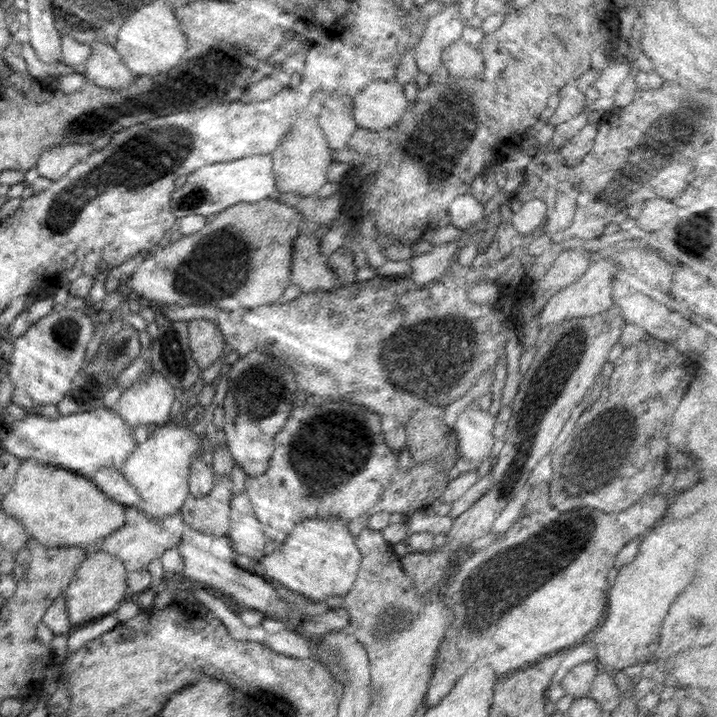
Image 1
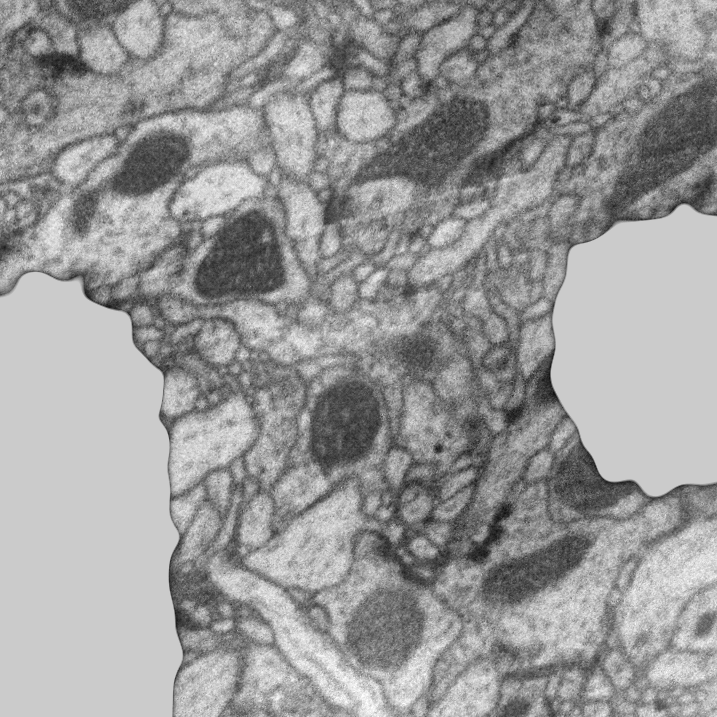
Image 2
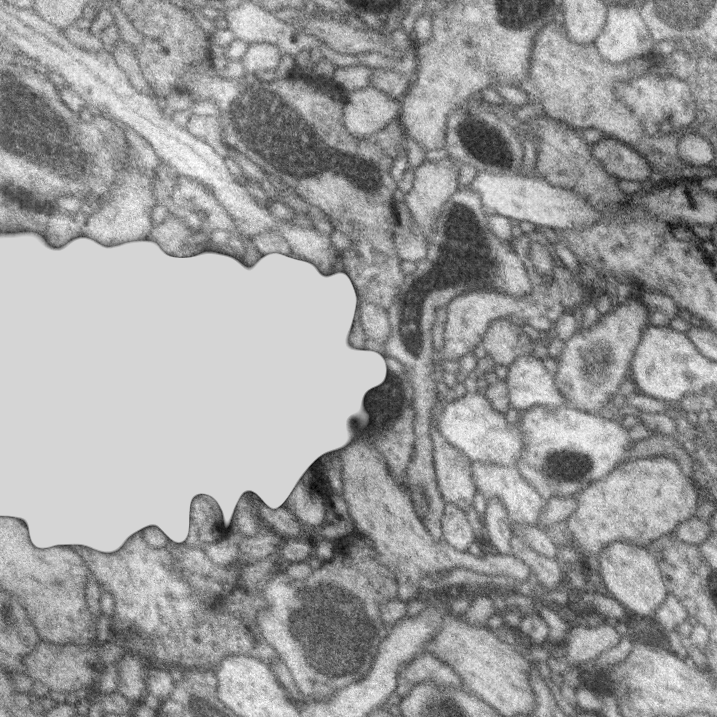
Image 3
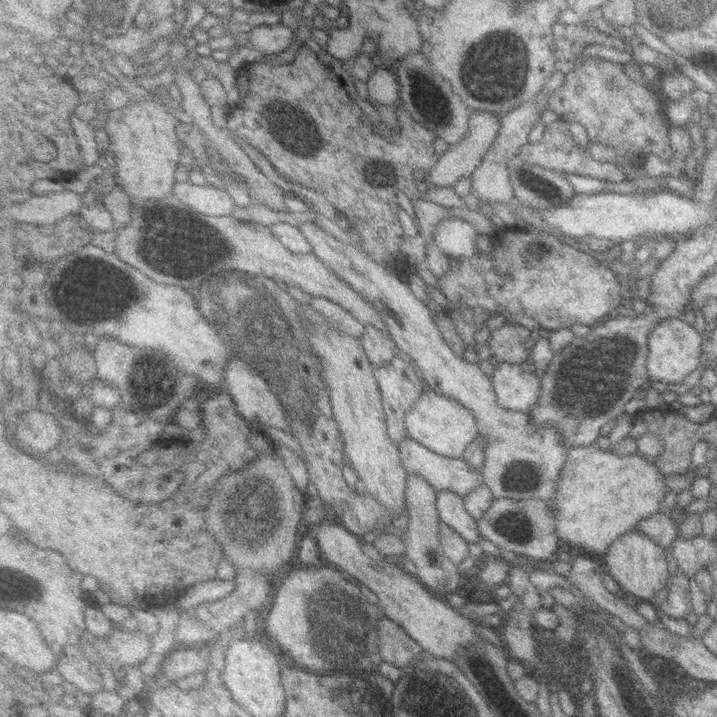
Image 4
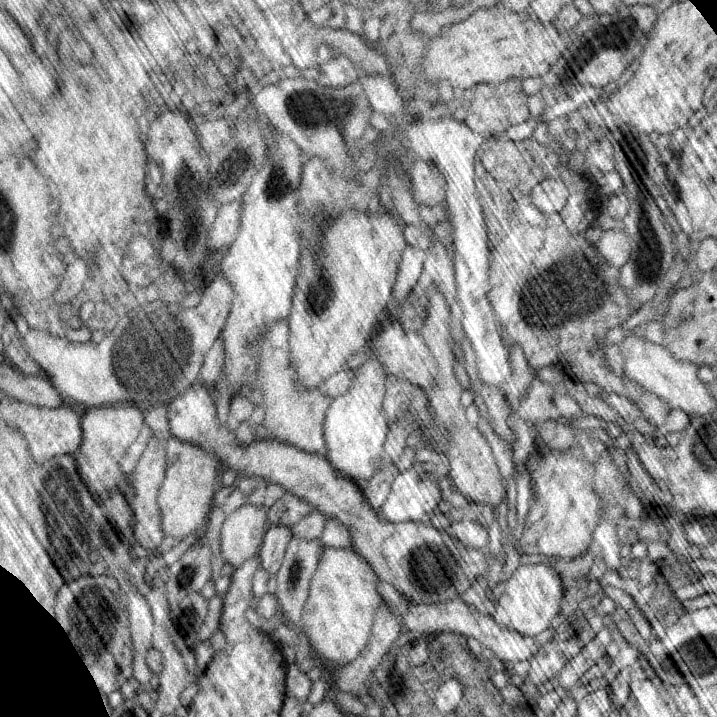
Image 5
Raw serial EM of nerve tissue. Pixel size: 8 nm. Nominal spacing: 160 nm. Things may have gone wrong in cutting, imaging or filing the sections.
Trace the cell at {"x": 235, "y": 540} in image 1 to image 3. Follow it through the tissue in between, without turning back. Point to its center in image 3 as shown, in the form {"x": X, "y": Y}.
{"x": 458, "y": 531}

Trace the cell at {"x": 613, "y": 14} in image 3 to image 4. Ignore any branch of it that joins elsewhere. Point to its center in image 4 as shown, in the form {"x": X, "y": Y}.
{"x": 620, "y": 10}

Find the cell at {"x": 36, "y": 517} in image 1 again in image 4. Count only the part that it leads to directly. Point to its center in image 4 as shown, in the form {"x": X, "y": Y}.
{"x": 600, "y": 499}

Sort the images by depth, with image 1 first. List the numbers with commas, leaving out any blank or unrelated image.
1, 2, 3, 4, 5

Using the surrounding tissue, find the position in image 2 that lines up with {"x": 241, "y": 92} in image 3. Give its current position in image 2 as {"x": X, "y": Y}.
{"x": 475, "y": 92}

